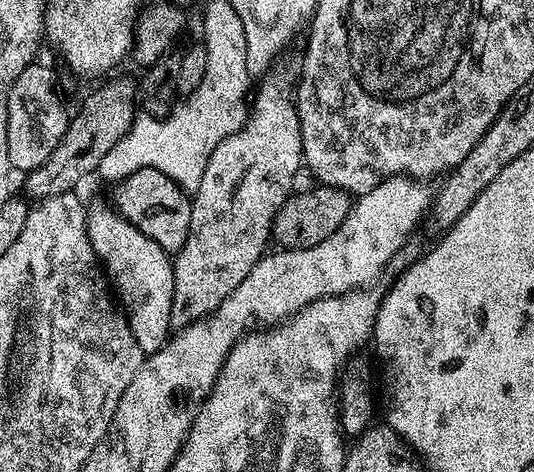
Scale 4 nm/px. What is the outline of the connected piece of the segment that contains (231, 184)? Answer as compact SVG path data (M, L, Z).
M268 77L263 80L264 83L260 88L255 88L254 98L250 103L248 119L242 125L242 129L238 129L238 133L234 133L230 137L226 137L218 145L218 149L214 149L214 153L210 153L210 161L206 161L206 173L202 173L202 181L198 185L198 189L191 196L192 212L190 213L190 233L186 237L186 245L182 245L180 251L175 252L172 268L174 269L174 305L172 306L172 326L179 329L187 327L188 324L204 318L205 315L211 315L217 311L222 305L222 301L234 293L234 289L238 289L238 285L242 285L242 281L246 281L246 277L254 269L254 265L261 257L266 254L266 248L269 246L270 236L272 233L272 222L278 213L278 209L288 196L293 194L294 186L292 182L296 179L296 170L301 170L302 160L304 158L304 150L302 149L302 133L300 132L300 122L298 121L298 113L296 112L296 104L294 102L294 91L284 79L272 79Z

